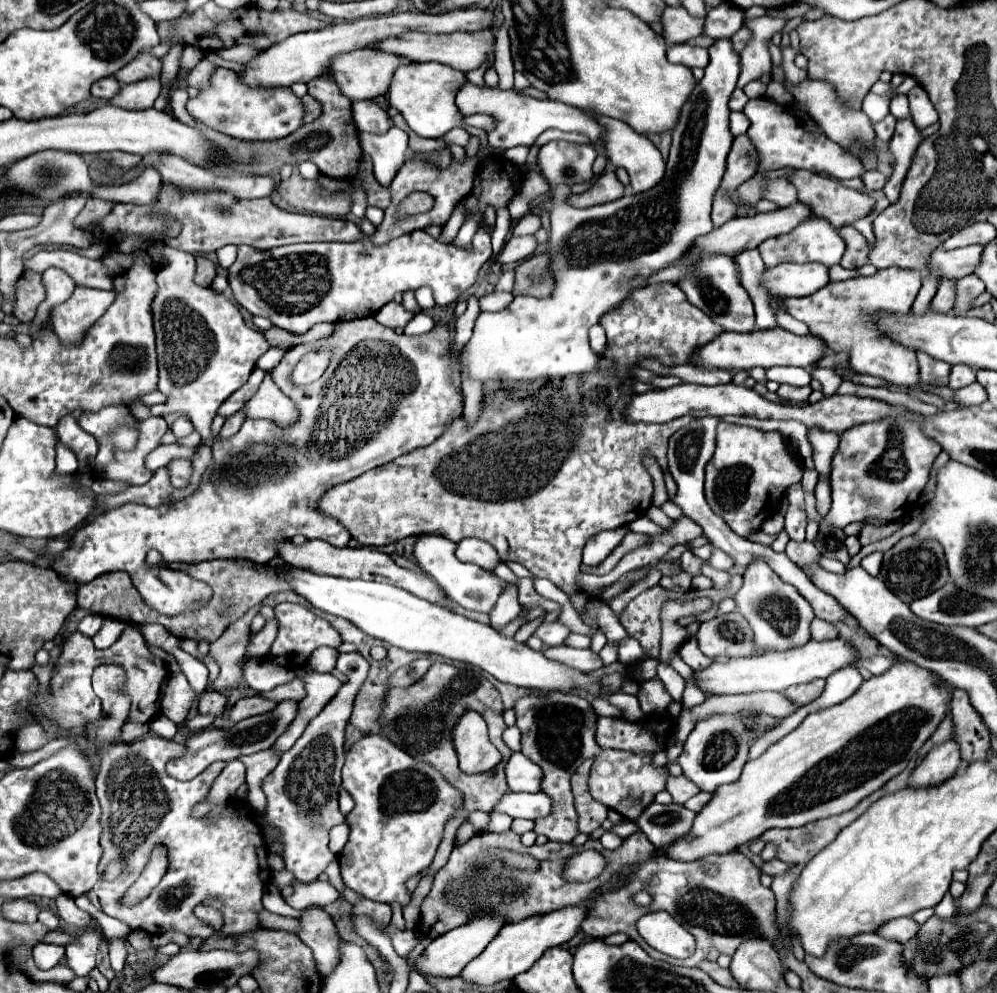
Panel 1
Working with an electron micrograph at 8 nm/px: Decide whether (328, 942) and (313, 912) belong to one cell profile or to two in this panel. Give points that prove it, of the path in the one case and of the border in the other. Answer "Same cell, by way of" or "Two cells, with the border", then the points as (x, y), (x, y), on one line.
Same cell, by way of (325, 936)

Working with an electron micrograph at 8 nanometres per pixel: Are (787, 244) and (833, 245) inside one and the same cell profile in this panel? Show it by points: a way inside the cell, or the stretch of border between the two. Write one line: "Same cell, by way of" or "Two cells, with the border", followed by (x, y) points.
Same cell, by way of (797, 243)

